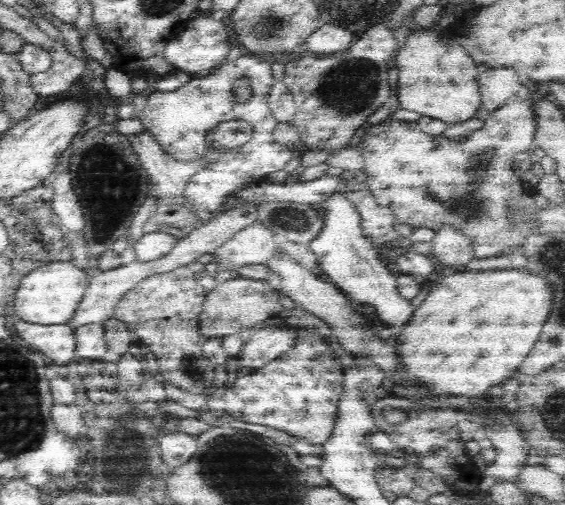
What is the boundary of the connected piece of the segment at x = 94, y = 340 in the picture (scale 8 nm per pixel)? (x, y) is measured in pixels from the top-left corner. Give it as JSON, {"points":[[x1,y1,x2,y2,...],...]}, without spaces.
{"points":[[86,324,74,331,74,354,84,360,104,360,116,362,118,356,110,356,106,346,104,327,102,324]]}

